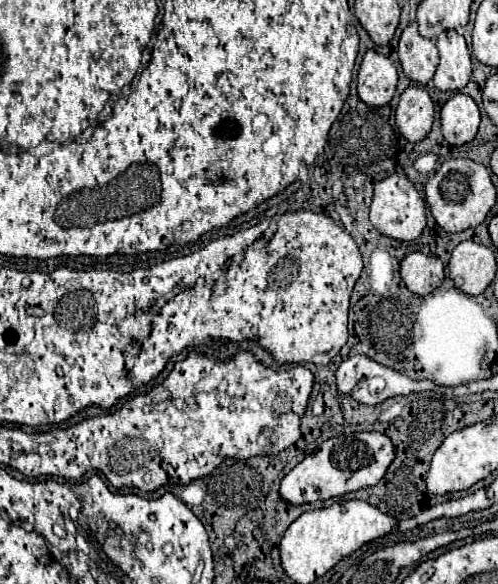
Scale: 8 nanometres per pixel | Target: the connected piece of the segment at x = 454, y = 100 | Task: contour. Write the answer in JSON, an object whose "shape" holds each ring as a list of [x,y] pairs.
{"shape":[[[457,93],[441,109],[441,133],[451,145],[465,145],[477,135],[481,113],[477,103],[465,95]]]}

